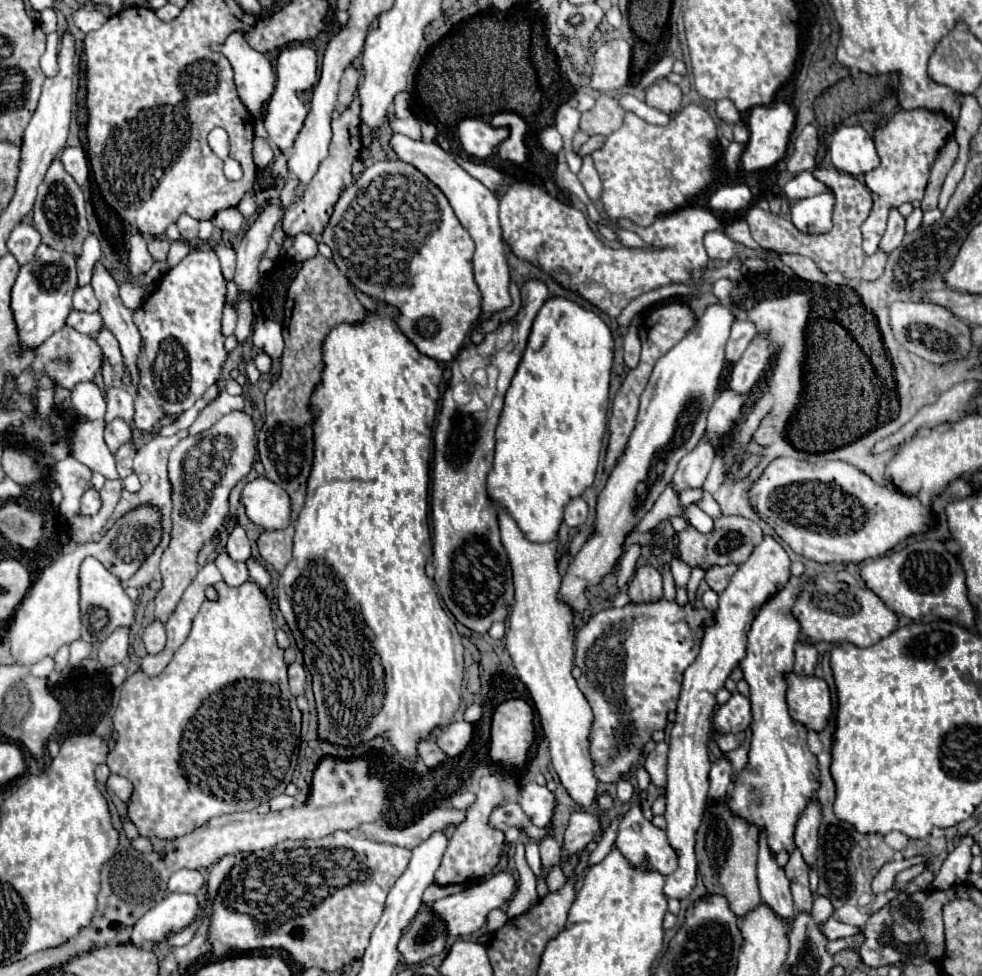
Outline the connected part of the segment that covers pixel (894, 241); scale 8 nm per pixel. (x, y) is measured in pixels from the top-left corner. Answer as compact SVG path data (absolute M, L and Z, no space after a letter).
M897 209L891 211L889 215L889 223L887 223L887 231L879 243L879 249L883 253L893 253L901 241L903 241L903 235L905 235L905 217L901 217L901 213Z

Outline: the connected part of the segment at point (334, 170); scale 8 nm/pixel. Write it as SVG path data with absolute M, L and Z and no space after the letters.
M355 105L349 107L347 111L343 111L337 119L333 119L331 127L333 127L333 137L331 137L331 143L329 143L329 155L319 163L319 169L313 175L313 179L309 181L309 185L305 187L303 195L297 197L297 193L295 193L297 183L291 183L291 181L287 183L287 187L281 193L281 207L285 207L283 231L289 237L295 237L297 233L309 233L313 237L319 237L323 233L325 225L329 223L329 215L331 215L333 205L337 203L341 191L347 187L349 179L353 179L351 165L359 157L361 147L363 147Z

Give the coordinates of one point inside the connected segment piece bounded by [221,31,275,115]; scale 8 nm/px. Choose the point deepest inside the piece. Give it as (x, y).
(254, 77)

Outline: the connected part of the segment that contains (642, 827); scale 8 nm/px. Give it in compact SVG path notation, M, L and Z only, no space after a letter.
M637 798L635 805L625 813L623 821L619 823L613 847L621 851L621 855L629 861L629 865L633 869L659 871L661 875L671 875L677 869L677 851L673 851L673 847L669 847L669 843L665 839L665 831L657 829L651 821L647 821L643 817L639 798Z

